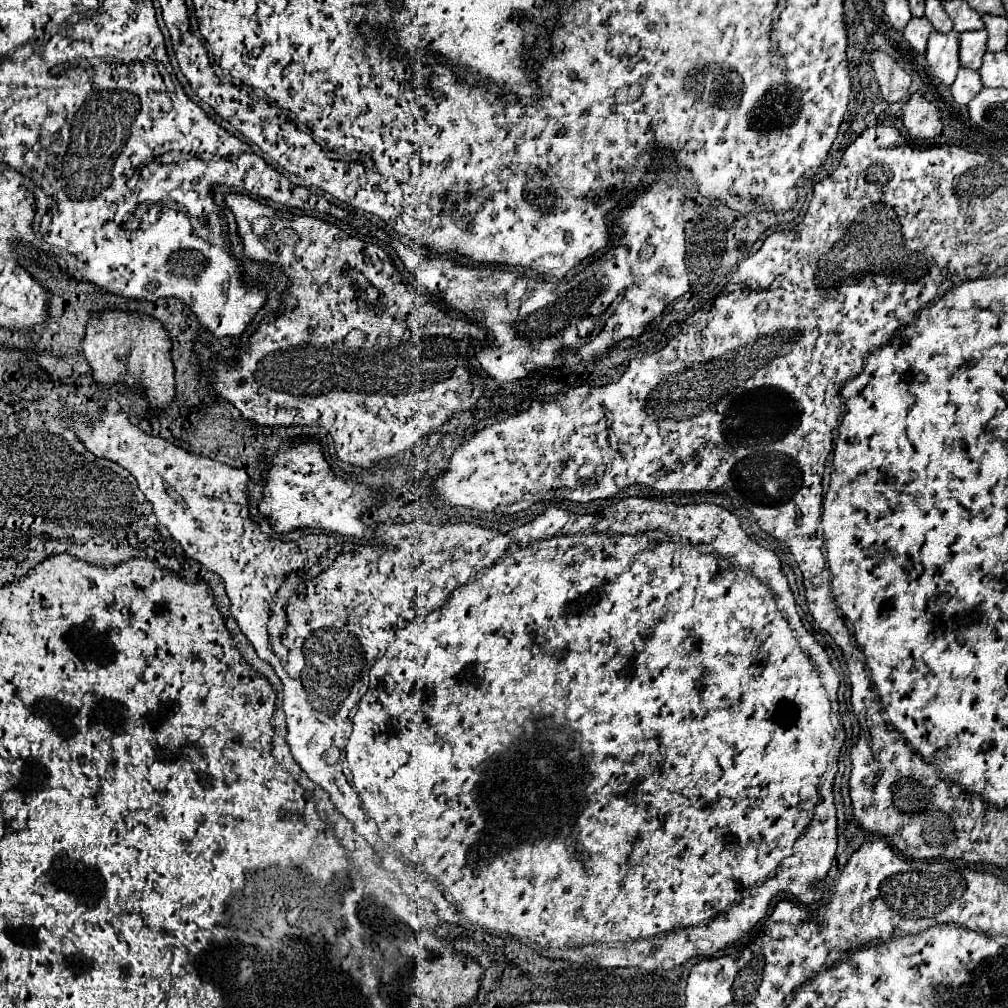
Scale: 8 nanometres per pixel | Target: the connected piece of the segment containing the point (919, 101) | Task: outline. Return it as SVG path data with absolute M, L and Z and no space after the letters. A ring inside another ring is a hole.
M912 93L902 107L902 123L912 137L936 137L942 133L940 111L920 93Z

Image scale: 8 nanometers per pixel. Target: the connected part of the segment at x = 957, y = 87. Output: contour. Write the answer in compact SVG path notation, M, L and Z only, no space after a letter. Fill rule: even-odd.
M964 67L958 71L956 81L950 87L952 97L958 105L968 105L970 99L974 99L982 91L980 75L976 71L964 71Z

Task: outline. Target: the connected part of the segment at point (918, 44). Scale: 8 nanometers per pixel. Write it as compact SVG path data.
M912 17L904 29L904 39L908 41L908 45L918 51L918 53L924 53L926 51L926 43L928 43L928 35L932 33L932 25L920 17Z

